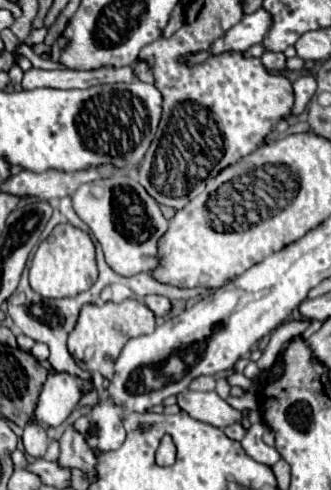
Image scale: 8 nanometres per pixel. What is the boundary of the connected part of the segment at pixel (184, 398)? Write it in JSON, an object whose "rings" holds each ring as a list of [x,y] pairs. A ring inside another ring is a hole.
{"rings":[[[181,392],[177,404],[195,420],[207,422],[217,428],[241,422],[241,412],[231,408],[217,392]]]}

